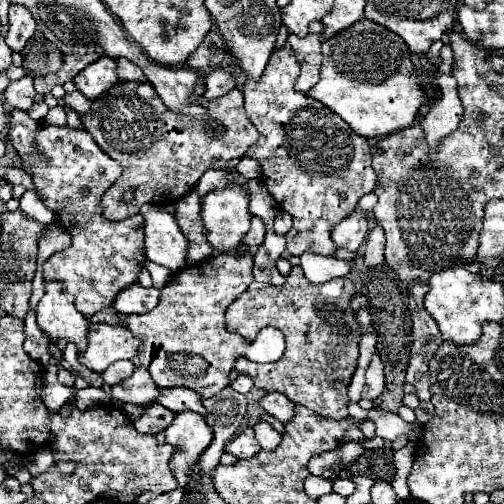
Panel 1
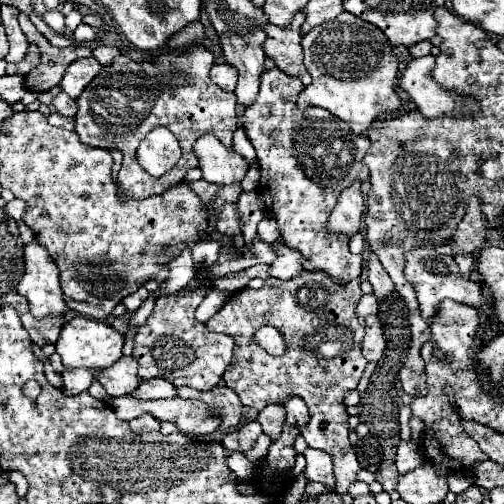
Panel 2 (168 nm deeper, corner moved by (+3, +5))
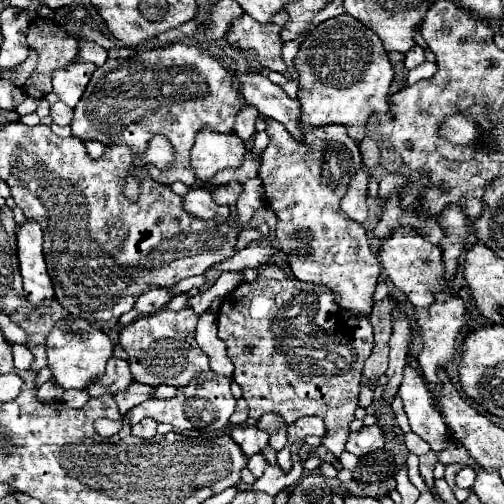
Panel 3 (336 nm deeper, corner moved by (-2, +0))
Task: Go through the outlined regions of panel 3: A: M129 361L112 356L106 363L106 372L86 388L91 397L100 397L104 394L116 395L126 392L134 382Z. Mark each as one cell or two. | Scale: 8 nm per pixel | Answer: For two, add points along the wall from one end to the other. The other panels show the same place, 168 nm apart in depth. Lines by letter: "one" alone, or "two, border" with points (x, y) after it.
A: one

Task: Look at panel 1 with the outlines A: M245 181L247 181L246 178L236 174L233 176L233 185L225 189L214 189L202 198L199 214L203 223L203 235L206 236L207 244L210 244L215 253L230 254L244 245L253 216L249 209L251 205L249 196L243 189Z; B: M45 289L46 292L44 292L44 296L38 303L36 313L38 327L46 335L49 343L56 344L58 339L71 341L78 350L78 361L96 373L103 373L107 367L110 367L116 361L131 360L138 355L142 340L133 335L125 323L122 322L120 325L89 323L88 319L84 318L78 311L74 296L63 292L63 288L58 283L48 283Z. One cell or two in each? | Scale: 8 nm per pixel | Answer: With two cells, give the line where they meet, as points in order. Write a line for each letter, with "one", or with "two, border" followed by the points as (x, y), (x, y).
A: one
B: two, border (89, 323), (87, 342), (79, 356)

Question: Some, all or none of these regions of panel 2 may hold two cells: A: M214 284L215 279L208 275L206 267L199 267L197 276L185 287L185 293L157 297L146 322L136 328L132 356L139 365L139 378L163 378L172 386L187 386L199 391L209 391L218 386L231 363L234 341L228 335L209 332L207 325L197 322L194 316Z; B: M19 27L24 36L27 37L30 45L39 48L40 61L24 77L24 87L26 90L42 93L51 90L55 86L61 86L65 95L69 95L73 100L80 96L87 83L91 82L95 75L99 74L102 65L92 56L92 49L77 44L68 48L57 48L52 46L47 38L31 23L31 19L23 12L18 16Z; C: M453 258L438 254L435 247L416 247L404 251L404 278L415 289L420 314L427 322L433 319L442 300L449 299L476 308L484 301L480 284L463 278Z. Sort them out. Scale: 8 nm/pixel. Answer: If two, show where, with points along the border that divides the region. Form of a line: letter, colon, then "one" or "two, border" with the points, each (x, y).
A: one
B: two, border (91, 55), (75, 59), (62, 74), (58, 85)
C: one

